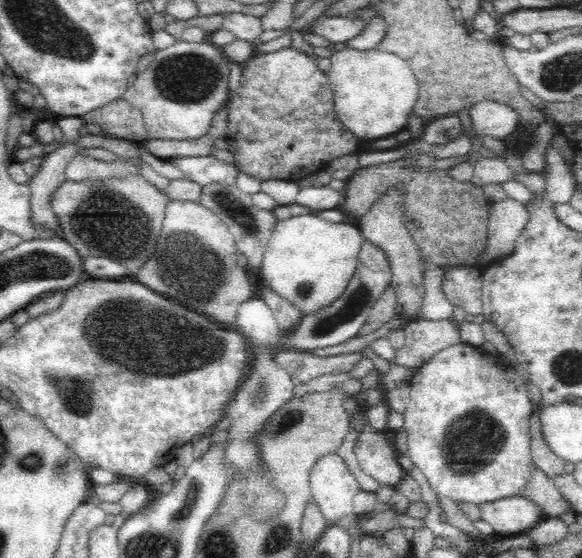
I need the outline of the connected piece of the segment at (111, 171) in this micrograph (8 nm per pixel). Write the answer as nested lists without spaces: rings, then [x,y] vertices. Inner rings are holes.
[[[77,154],[65,167],[65,181],[80,182],[139,174],[141,173],[139,172],[141,162],[140,157],[104,162],[90,156]]]

